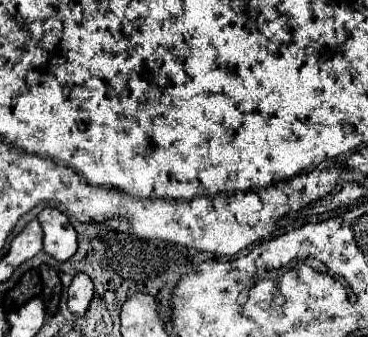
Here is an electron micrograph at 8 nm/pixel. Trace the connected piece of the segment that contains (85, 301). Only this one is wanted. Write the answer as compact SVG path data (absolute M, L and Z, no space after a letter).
M76 274L68 290L68 310L76 316L86 314L92 300L92 280L86 274Z

